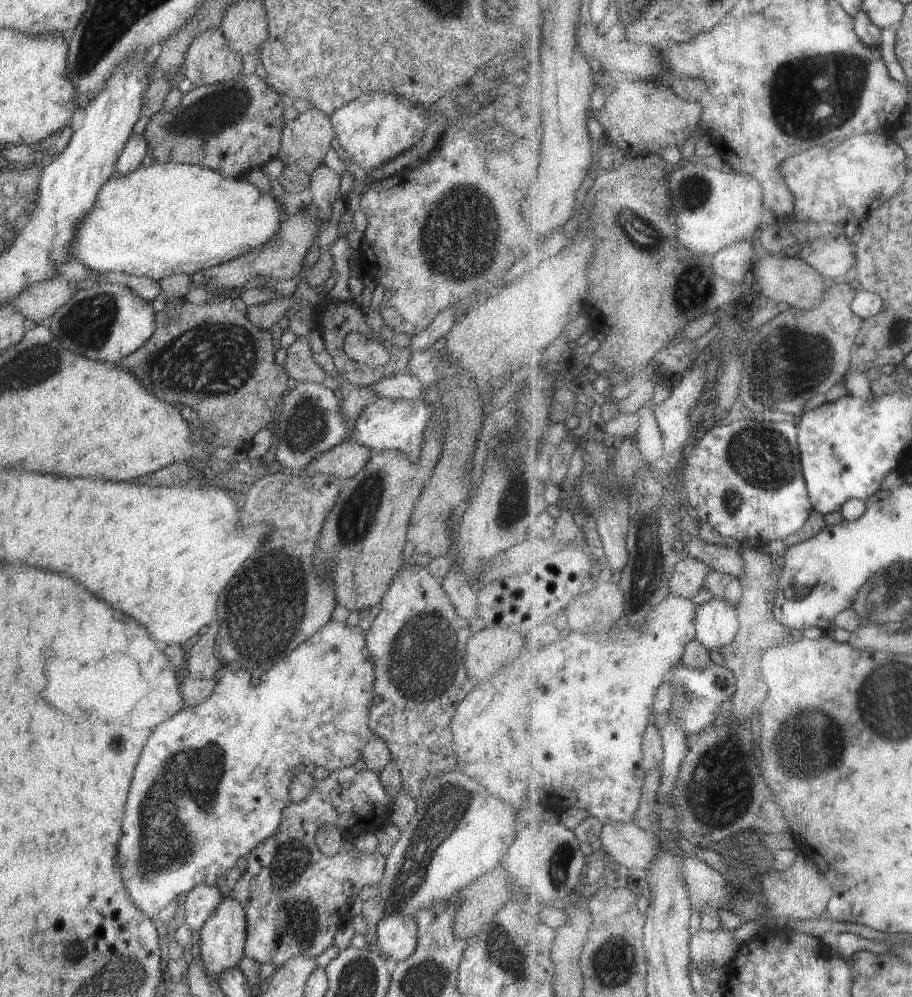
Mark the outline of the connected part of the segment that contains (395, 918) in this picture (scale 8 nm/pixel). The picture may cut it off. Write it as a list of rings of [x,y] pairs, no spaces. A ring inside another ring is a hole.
[[[384,914],[377,923],[377,945],[389,963],[407,960],[415,951],[418,928],[415,918],[402,914]]]

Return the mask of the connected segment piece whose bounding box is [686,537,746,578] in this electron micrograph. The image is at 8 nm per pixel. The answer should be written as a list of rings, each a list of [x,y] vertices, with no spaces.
[[[694,537],[686,545],[686,554],[698,560],[706,562],[713,570],[740,577],[746,572],[746,564],[741,553],[734,548],[721,546],[720,544],[708,544],[699,537]]]

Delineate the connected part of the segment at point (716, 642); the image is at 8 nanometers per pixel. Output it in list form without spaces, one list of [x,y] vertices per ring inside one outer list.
[[[715,597],[697,608],[697,636],[709,651],[721,652],[736,641],[741,623],[738,606]]]

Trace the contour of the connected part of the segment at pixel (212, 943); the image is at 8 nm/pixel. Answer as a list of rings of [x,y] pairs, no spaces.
[[[222,897],[217,910],[212,914],[211,918],[208,918],[208,921],[200,930],[202,944],[200,960],[202,961],[202,966],[206,968],[206,974],[210,974],[210,978],[219,981],[220,974],[224,970],[239,968],[238,964],[245,956],[246,936],[246,916],[242,906],[240,906],[238,900],[234,900],[232,897]]]

